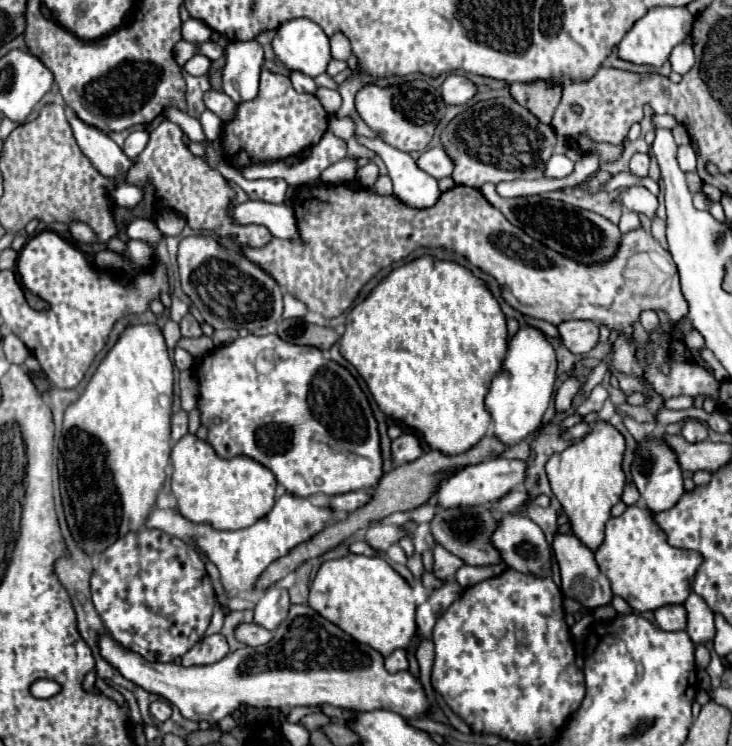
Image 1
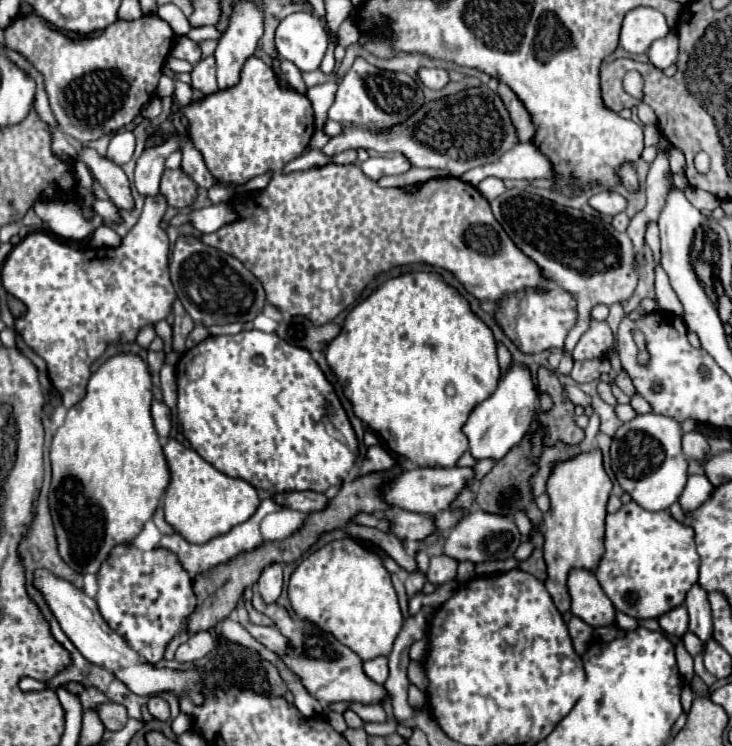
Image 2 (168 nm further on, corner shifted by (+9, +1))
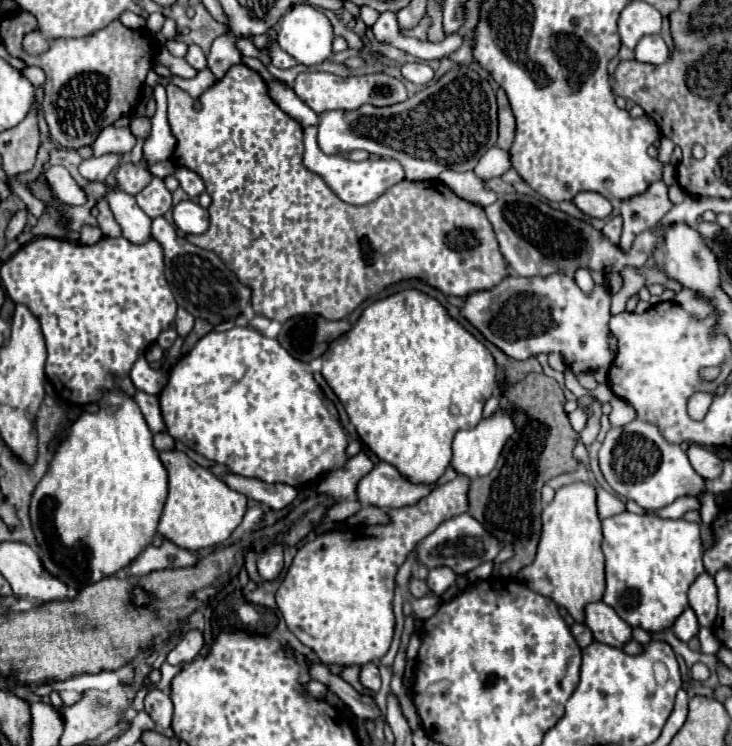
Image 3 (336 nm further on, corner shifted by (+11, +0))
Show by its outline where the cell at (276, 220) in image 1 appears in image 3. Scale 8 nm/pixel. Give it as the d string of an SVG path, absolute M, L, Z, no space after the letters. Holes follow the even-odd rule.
M184 200L174 206L174 224L186 234L204 234L208 230L208 212L200 204Z

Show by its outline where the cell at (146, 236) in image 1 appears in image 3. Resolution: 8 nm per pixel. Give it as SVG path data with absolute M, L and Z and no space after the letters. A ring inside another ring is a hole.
M50 166L46 170L46 180L50 184L50 188L54 190L54 194L64 202L64 204L84 204L86 202L86 194L82 192L82 188L74 182L74 178L70 176L70 172L64 166Z

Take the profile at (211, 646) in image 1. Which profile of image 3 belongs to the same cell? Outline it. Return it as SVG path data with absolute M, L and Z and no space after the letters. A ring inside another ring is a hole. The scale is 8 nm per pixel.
M188 630L180 636L178 644L168 652L166 656L166 662L172 664L172 666L182 666L182 664L188 664L192 662L200 650L204 646L204 638L202 638L202 632L200 630Z

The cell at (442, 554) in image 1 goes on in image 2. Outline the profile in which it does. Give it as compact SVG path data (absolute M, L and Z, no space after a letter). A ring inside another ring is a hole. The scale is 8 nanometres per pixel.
M434 555L430 559L430 569L426 571L426 579L434 585L442 585L456 579L456 569L458 569L456 559L450 559L448 555Z

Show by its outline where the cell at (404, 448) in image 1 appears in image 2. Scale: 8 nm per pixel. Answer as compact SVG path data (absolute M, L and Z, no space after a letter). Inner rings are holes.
M374 445L368 449L366 459L362 463L362 473L376 473L376 471L384 471L384 469L392 469L396 465L396 459L392 457L392 453L384 447L384 445Z

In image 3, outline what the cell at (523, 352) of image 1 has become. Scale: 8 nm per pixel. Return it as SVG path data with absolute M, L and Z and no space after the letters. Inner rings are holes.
M498 410L492 418L484 418L476 428L472 430L460 430L452 444L452 462L450 466L456 470L456 474L466 476L468 480L476 480L480 476L486 476L496 466L496 460L514 432L514 422L510 416L506 416L502 410Z

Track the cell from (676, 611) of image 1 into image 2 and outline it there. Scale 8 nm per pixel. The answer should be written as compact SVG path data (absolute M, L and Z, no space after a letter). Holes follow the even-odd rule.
M678 605L672 611L660 615L658 623L660 623L662 631L666 631L668 635L682 637L688 631L688 611L684 605Z

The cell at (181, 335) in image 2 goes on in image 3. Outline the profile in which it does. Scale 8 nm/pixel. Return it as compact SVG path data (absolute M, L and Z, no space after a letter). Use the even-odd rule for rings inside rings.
M178 308L178 314L176 314L176 330L178 330L178 334L186 336L192 328L194 328L194 316L190 312L186 312L184 308Z

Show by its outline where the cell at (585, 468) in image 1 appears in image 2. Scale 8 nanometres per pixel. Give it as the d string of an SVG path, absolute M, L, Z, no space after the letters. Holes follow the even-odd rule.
M600 449L580 453L552 465L550 477L546 481L550 511L544 515L544 559L548 565L546 589L560 613L570 611L570 595L566 589L568 571L574 567L592 571L604 553L604 517L610 491L612 481L604 471Z

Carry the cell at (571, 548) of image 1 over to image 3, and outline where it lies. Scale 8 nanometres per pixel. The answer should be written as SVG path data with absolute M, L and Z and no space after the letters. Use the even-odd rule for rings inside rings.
M604 602L586 606L586 626L592 630L594 640L614 648L624 648L632 640L632 628Z

